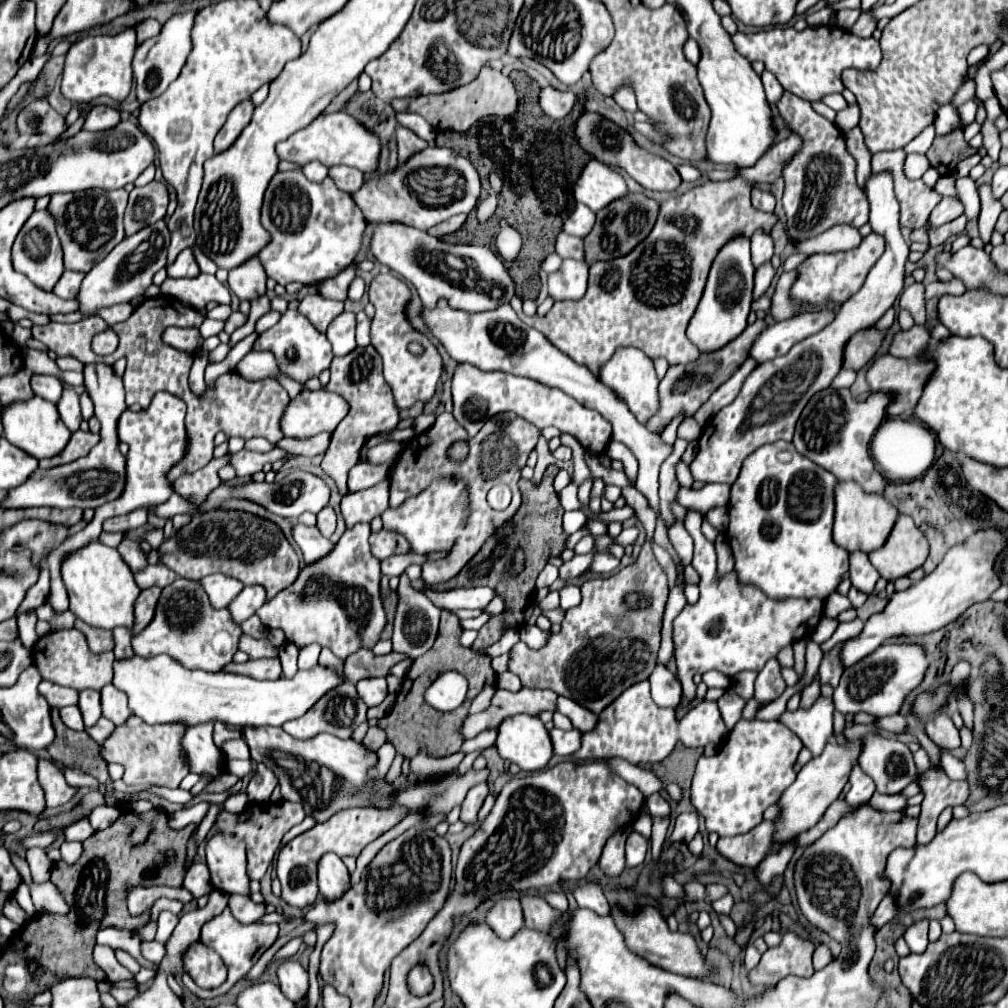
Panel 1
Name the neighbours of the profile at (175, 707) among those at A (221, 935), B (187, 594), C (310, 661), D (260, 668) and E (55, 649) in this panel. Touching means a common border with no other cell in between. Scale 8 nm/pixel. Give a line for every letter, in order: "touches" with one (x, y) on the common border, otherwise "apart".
A: apart
B: touches (177, 661)
C: touches (309, 669)
D: touches (250, 676)
E: touches (113, 670)

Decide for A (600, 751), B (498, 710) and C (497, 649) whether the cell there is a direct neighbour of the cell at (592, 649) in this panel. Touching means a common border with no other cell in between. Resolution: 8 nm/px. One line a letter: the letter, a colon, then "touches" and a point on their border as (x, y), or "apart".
A: touches (621, 693)
B: touches (543, 688)
C: touches (513, 645)

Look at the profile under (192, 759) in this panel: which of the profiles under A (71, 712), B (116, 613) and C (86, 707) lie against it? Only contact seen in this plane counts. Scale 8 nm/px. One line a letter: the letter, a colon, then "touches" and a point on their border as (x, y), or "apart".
A: apart
B: apart
C: apart

